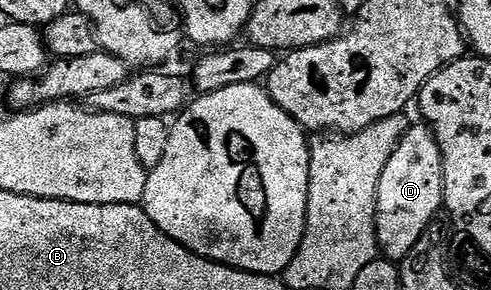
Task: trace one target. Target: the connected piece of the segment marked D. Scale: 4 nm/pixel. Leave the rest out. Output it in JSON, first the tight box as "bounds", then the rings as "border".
{"bounds":[376,124,443,263],"border":[[[425,124],[411,125],[404,132],[392,160],[384,164],[384,176],[380,176],[378,211],[376,212],[376,236],[381,257],[401,263],[416,248],[416,240],[435,221],[443,209],[442,157],[434,133]]]}

